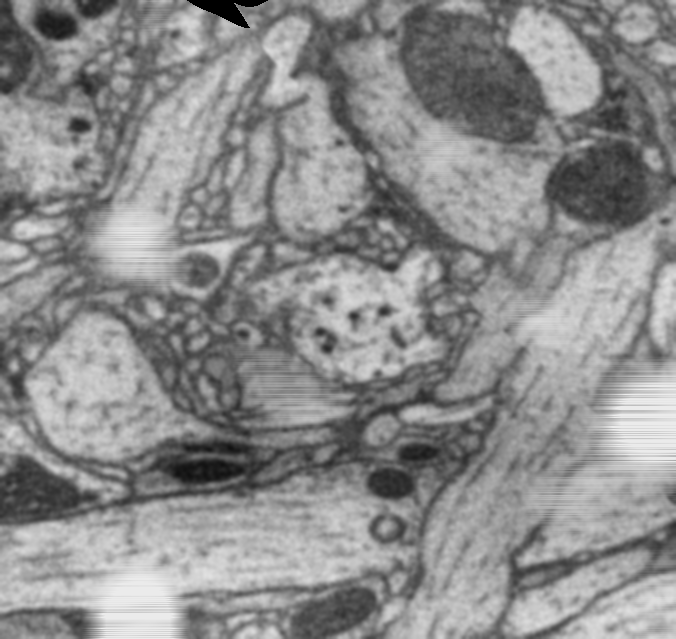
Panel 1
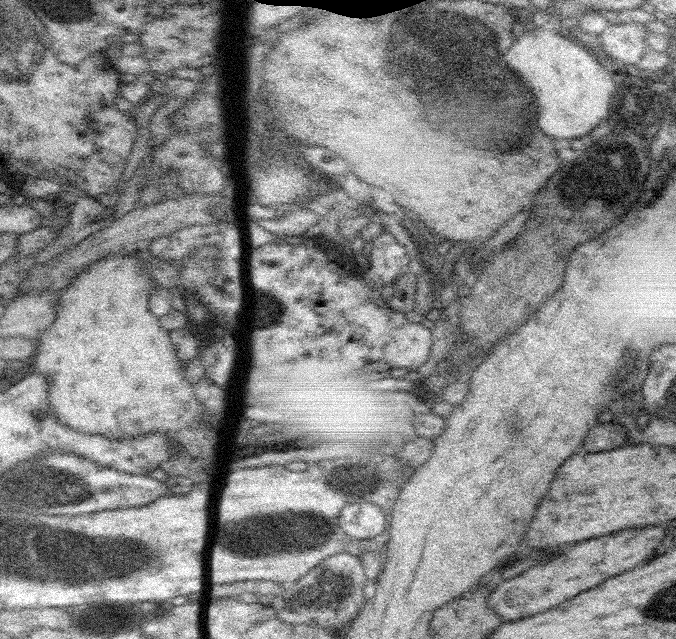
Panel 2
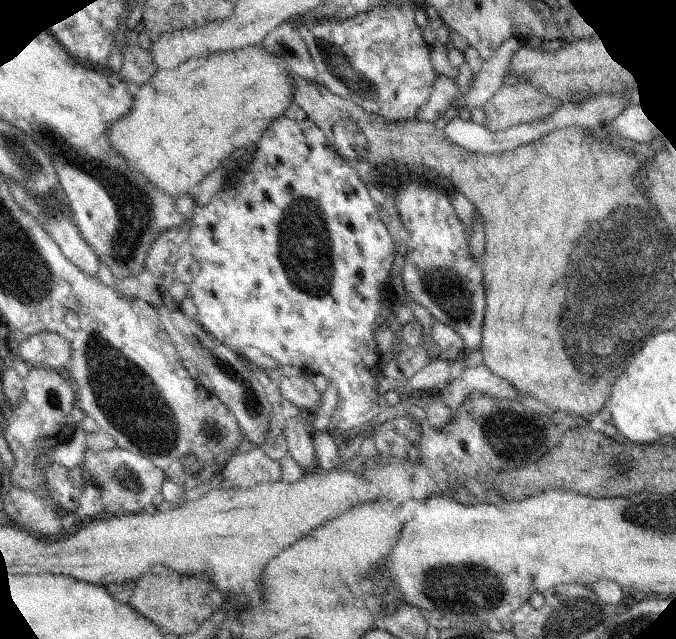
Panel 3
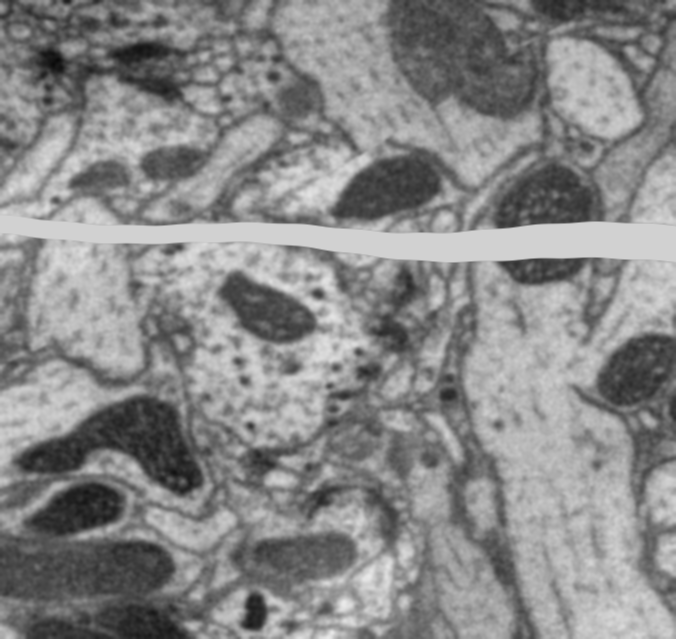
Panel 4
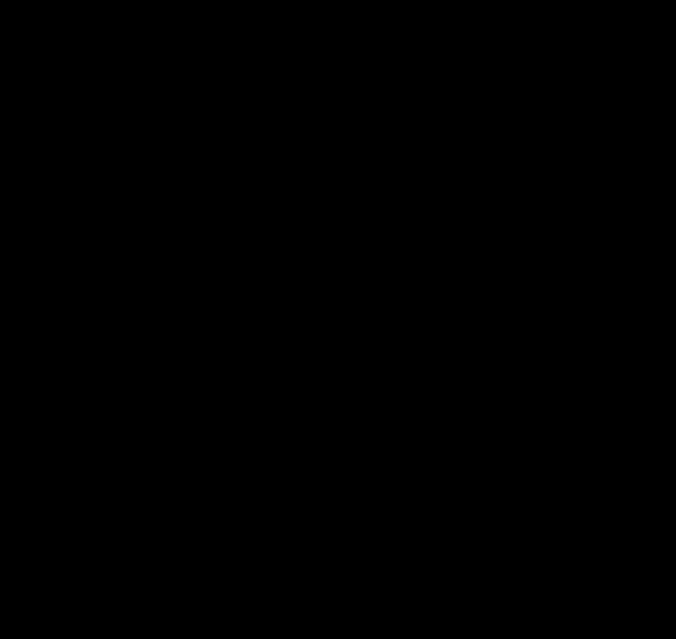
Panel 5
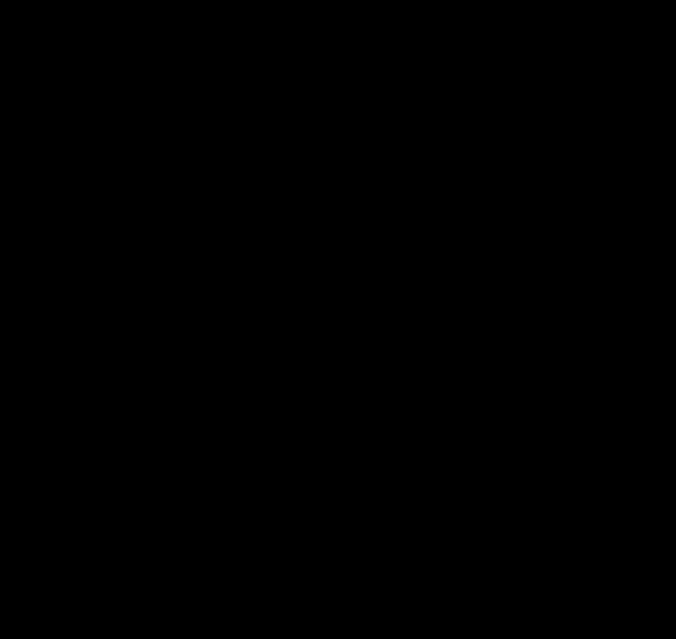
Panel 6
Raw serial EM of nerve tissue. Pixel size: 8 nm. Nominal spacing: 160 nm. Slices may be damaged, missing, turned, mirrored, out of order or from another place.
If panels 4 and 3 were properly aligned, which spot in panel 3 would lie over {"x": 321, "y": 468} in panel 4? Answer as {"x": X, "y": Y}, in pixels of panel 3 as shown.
{"x": 210, "y": 370}

